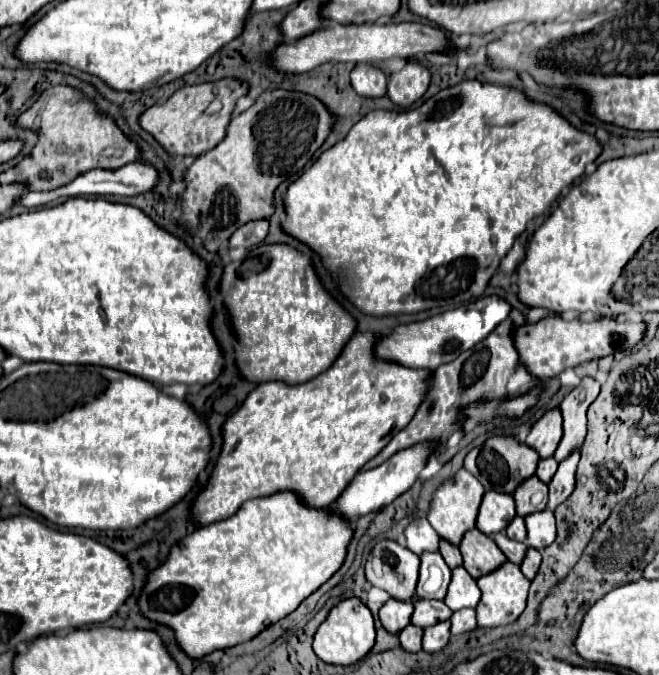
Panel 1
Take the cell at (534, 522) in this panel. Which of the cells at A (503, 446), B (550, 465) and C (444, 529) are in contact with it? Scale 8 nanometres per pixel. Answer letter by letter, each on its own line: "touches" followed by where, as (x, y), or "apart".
A: apart
B: apart
C: apart

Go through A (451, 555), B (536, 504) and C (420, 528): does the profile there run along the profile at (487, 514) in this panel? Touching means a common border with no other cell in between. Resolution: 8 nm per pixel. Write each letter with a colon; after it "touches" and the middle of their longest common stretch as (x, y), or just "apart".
A: apart
B: touches (514, 504)
C: apart

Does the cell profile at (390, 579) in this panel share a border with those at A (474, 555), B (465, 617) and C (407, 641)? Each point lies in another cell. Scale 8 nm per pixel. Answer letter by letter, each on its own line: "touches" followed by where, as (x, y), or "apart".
A: apart
B: apart
C: apart

